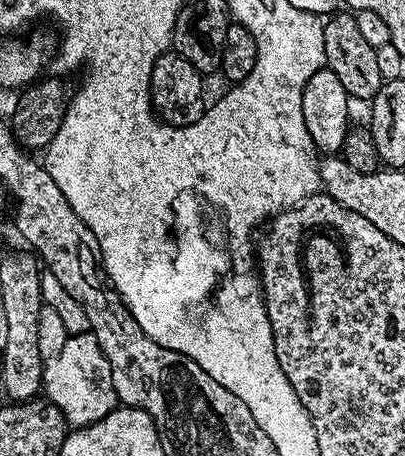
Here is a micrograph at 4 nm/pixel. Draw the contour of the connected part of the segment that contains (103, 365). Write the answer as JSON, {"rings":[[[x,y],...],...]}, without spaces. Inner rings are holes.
{"rings":[[[93,334],[71,335],[60,349],[60,357],[49,360],[42,374],[42,391],[45,398],[66,419],[71,428],[87,427],[119,406],[118,394],[112,385],[112,369],[104,357],[100,345]]]}

